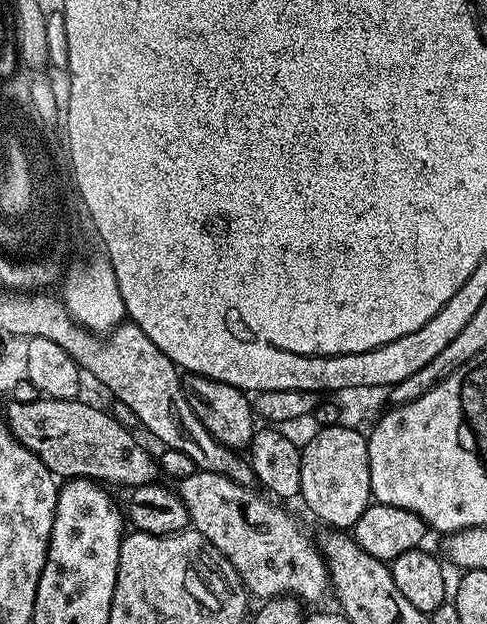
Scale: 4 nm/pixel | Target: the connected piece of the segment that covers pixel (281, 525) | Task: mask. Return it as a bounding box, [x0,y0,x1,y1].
[177,469,328,603]

